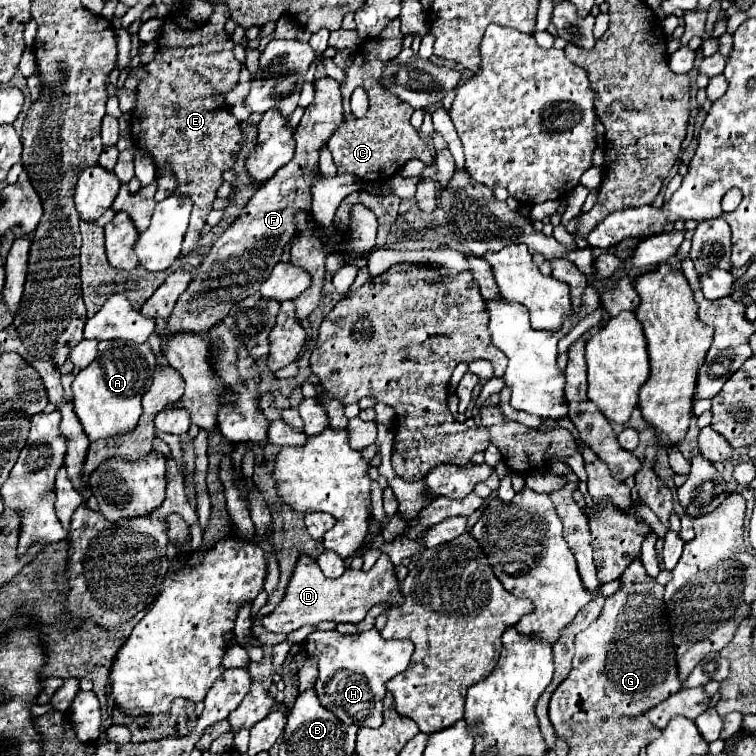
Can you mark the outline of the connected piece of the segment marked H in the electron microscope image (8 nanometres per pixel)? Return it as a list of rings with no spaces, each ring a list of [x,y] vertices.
[[[376,629],[354,635],[340,635],[338,631],[314,631],[308,637],[308,655],[318,659],[318,681],[314,685],[320,703],[332,711],[344,725],[380,727],[382,699],[386,695],[386,681],[402,673],[414,653],[412,641],[386,641]]]

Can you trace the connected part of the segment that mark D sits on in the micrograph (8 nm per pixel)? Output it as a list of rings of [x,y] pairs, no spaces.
[[[386,553],[380,555],[380,559],[376,561],[376,565],[370,571],[346,569],[346,573],[338,579],[324,577],[318,563],[312,557],[302,555],[296,563],[286,597],[274,609],[274,613],[270,613],[268,617],[262,619],[262,625],[268,631],[288,635],[304,625],[318,625],[322,621],[360,623],[374,605],[392,607],[392,605],[402,605],[402,603],[404,603],[404,595],[400,591],[400,581],[398,581],[394,565]]]

